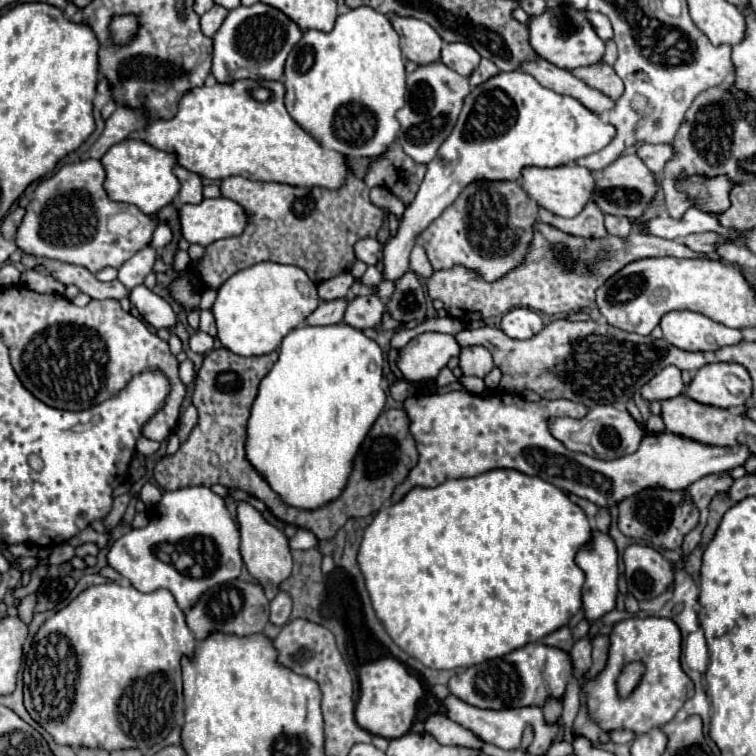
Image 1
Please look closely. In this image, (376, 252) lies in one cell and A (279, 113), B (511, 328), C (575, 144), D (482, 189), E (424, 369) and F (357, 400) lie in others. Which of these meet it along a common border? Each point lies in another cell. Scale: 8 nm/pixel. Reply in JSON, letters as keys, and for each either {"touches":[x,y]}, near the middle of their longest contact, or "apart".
{"A":"apart","B":"apart","C":{"touches":[382,251]},"D":"apart","E":"apart","F":"apart"}

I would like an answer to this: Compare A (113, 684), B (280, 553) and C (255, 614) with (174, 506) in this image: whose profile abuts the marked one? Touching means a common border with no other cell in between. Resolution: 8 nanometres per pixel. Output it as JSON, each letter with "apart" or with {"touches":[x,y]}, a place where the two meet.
{"A":{"touches":[155,590]},"B":{"touches":[239,548]},"C":{"touches":[211,588]}}

